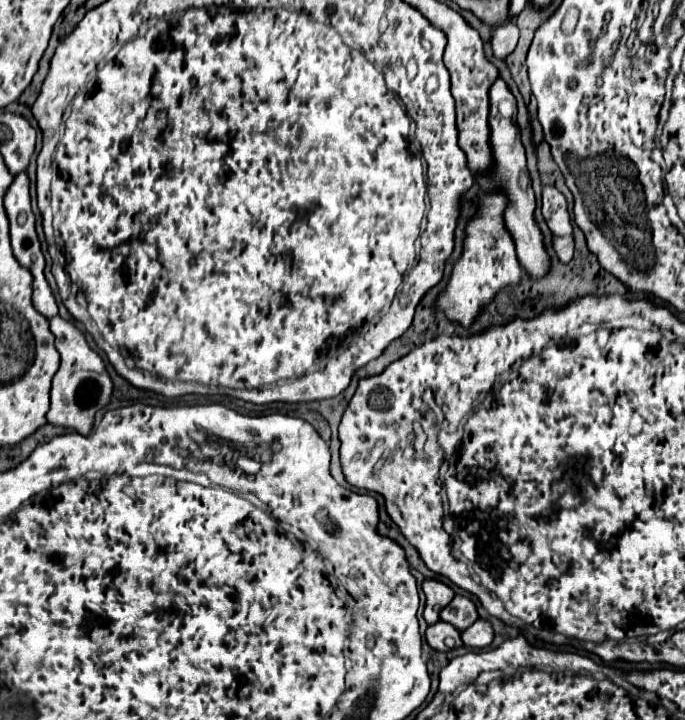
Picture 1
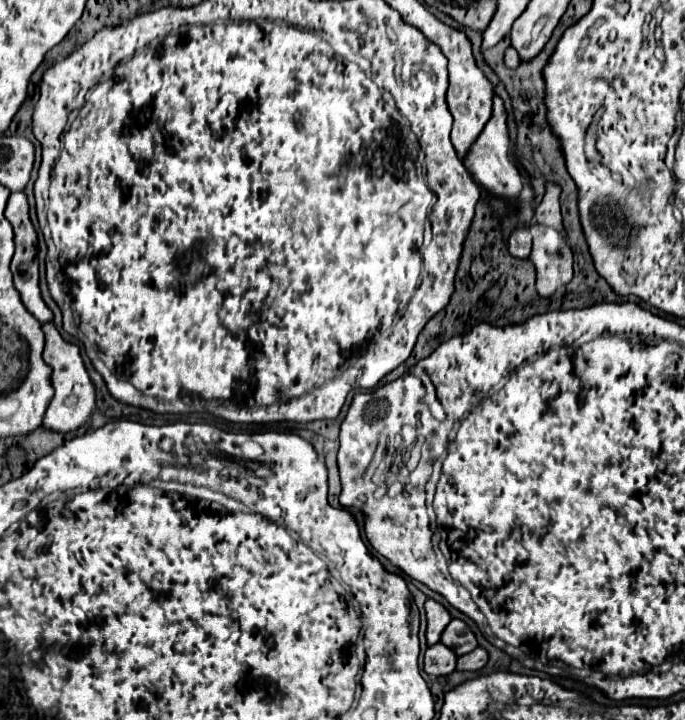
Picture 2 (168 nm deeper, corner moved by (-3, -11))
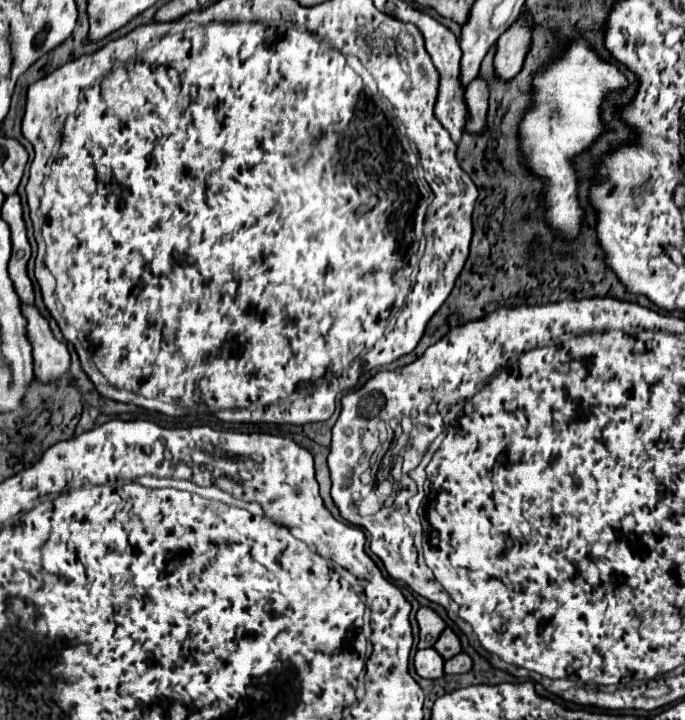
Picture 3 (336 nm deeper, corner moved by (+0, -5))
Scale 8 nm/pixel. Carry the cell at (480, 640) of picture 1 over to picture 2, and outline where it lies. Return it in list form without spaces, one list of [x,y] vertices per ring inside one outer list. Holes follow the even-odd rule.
[[[475,648],[469,654],[459,656],[457,670],[479,670],[479,668],[483,668],[487,664],[487,660],[489,660],[487,650],[485,648]]]

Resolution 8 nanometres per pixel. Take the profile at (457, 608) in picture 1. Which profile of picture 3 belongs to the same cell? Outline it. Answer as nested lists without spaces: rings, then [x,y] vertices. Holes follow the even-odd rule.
[[[446,628],[446,630],[442,632],[442,636],[436,640],[434,650],[436,650],[444,660],[450,660],[450,658],[454,658],[456,654],[462,652],[460,640],[458,640],[458,636],[456,636],[450,628]]]

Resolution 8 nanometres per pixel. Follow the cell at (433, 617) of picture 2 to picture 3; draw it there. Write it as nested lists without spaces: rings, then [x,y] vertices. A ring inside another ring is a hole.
[[[420,608],[416,612],[416,622],[420,626],[420,640],[418,640],[418,650],[420,648],[432,648],[442,630],[446,628],[444,620],[430,608]]]

